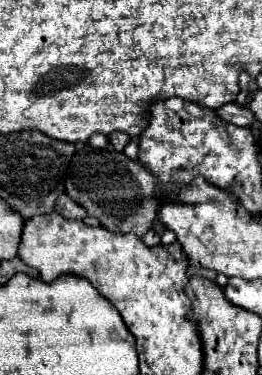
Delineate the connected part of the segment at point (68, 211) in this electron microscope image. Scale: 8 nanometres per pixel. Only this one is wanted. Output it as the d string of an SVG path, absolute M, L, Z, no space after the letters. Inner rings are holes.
M63 194L63 196L57 200L55 212L61 214L63 218L69 218L69 220L85 220L85 218L87 218L87 212L85 212L81 206L77 206L77 202L73 202L67 194Z

